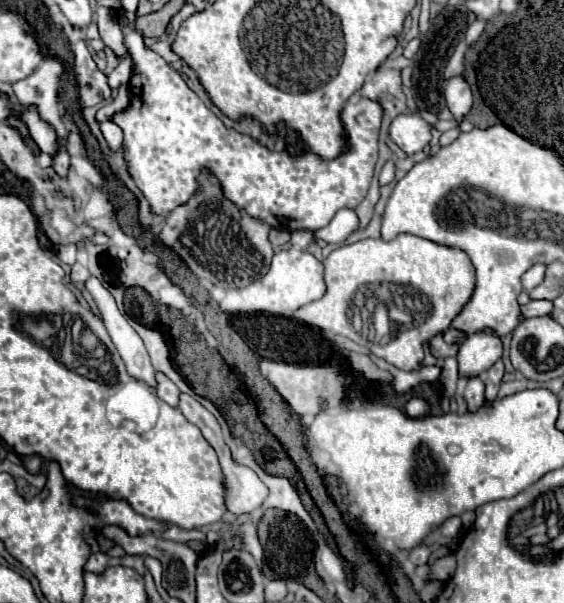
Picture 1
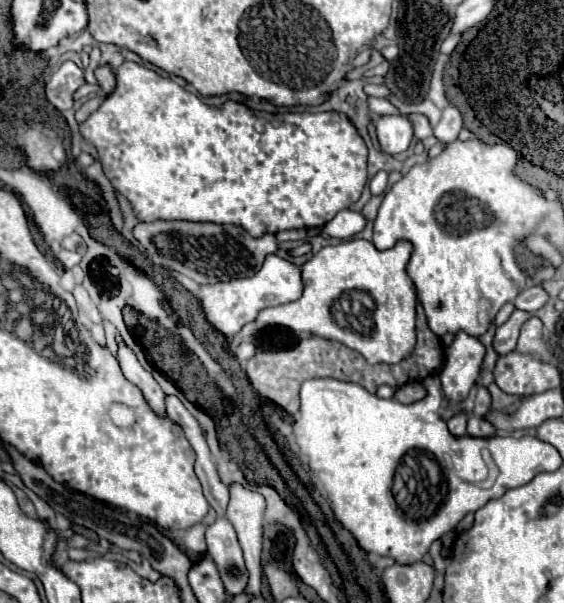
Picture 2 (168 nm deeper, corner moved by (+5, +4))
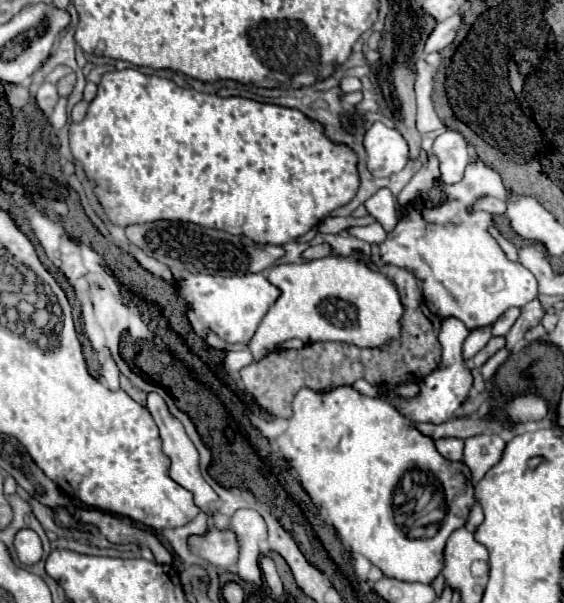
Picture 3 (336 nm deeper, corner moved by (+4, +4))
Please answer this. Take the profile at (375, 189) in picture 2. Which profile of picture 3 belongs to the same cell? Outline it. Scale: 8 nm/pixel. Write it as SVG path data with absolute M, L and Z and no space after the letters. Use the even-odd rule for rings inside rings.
M386 187L378 189L364 205L366 205L368 213L372 217L376 217L386 231L394 229L394 225L398 221L398 215L396 215L396 205L394 205L390 189L386 189Z

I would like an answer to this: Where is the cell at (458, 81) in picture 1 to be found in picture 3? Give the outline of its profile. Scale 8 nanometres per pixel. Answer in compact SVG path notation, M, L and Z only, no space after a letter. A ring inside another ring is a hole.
M444 131L434 139L432 145L434 155L440 159L440 181L456 183L464 175L464 167L468 163L466 139L458 131Z

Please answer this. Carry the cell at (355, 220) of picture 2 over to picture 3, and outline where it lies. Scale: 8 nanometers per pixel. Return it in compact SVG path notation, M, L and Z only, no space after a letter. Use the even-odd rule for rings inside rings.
M374 221L366 227L350 227L348 233L352 237L358 237L368 243L382 243L386 239L386 231L384 231L384 227L380 227L380 221Z

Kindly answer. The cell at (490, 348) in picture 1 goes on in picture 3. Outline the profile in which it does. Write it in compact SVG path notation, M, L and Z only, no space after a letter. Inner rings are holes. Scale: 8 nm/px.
M444 319L442 329L440 329L440 345L442 345L442 363L432 375L428 375L422 385L420 385L420 395L414 399L398 399L396 407L406 413L412 421L428 421L428 423L444 423L448 421L454 411L464 403L468 397L468 391L472 387L472 373L466 367L466 361L462 357L462 345L468 337L468 329L460 319Z

